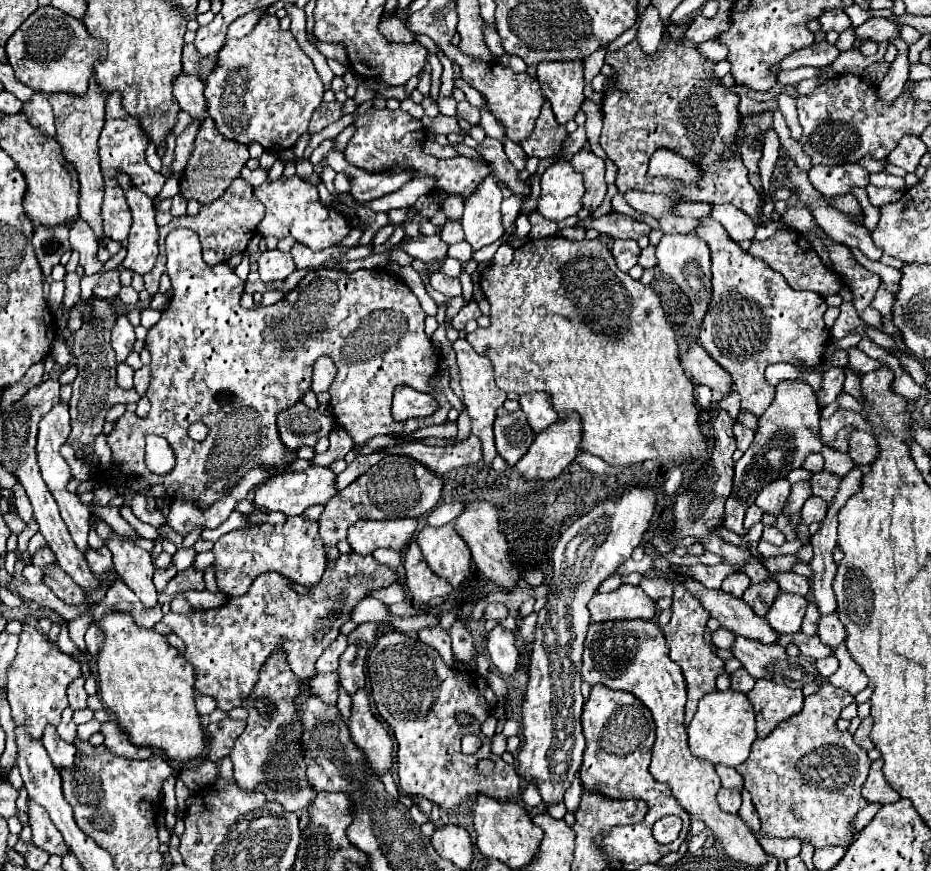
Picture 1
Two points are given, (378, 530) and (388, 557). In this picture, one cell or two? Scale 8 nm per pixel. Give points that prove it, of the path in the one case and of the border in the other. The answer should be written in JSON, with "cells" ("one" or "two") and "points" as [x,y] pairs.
{"cells":"two","points":[[372,555],[377,549],[380,548],[393,549],[393,551],[400,551],[403,553]]}

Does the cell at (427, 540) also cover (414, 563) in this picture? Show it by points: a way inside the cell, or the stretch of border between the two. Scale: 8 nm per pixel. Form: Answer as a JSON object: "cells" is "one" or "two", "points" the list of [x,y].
{"cells":"two","points":[[416,541],[429,569],[435,575],[447,579],[452,585],[452,590]]}

